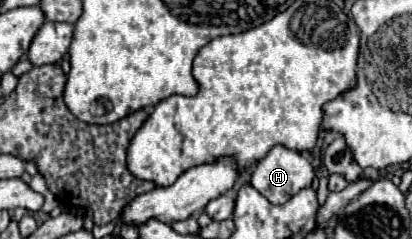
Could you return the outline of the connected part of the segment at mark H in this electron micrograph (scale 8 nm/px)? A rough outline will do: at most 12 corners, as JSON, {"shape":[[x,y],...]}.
{"shape":[[276,145],[250,183],[270,203],[310,187],[314,169]]}

